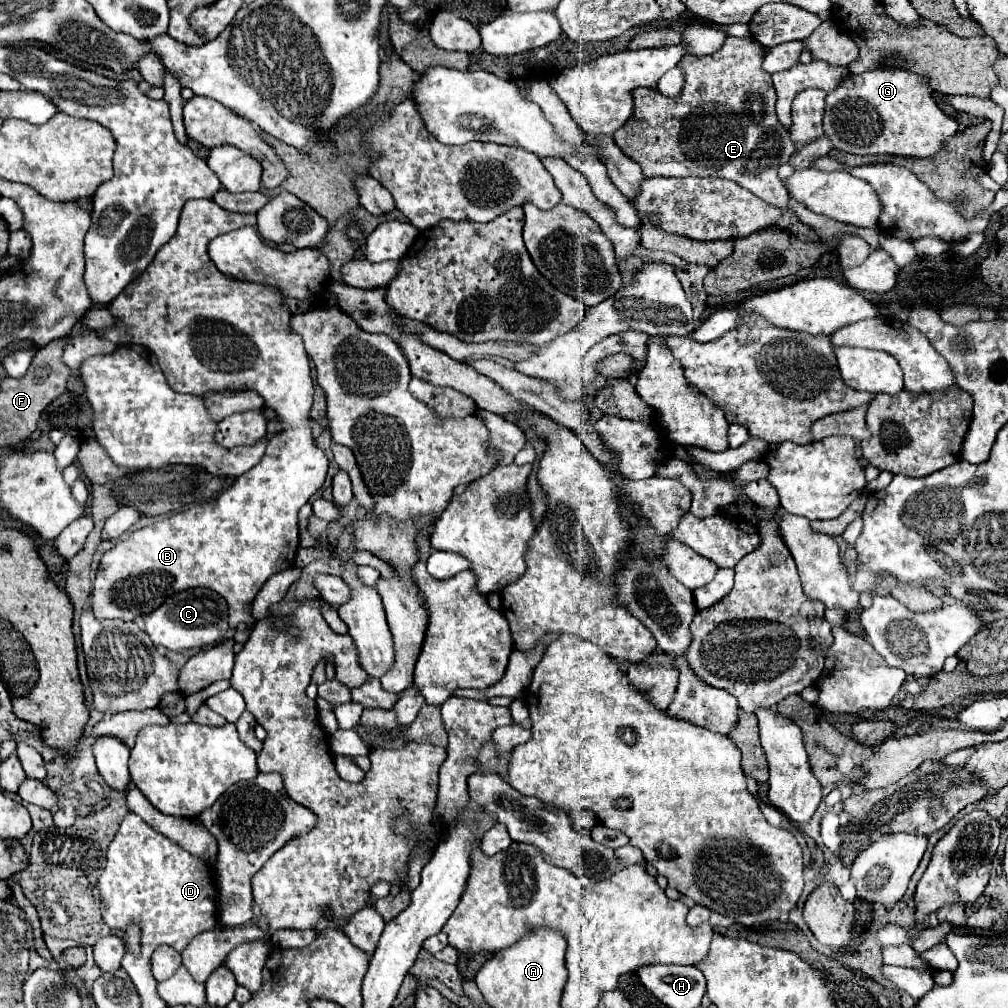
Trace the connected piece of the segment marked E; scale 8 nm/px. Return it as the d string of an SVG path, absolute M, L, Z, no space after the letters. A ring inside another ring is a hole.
M727 36L723 46L709 56L687 54L677 64L685 74L685 86L679 96L671 98L653 88L635 88L633 94L633 116L621 126L613 140L615 144L637 164L641 164L645 176L715 176L733 180L739 186L751 190L763 202L773 204L781 210L777 228L793 230L799 216L789 208L789 194L777 176L781 164L789 162L795 152L795 144L789 132L775 116L775 88L771 74L763 70L765 48L753 38Z

